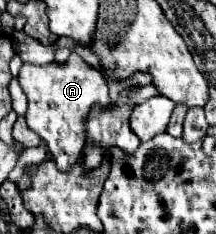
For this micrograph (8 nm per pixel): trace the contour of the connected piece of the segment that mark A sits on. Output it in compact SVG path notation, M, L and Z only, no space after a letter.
M73 53L73 57L69 57L65 63L23 63L19 71L19 83L29 101L25 113L27 125L45 141L57 167L61 171L71 169L71 165L79 159L83 151L83 129L87 129L87 117L91 107L97 103L103 107L111 103L105 77Z

